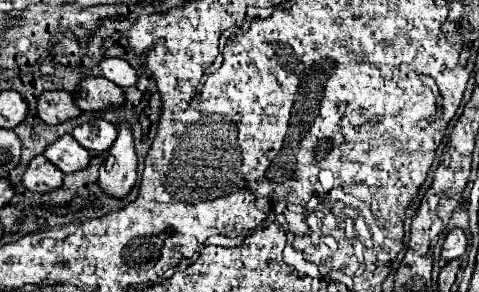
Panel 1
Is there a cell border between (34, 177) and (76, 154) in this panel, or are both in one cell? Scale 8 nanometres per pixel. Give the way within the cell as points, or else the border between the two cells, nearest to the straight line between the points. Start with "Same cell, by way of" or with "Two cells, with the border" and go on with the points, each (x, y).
Two cells, with the border (44, 155), (64, 175)

